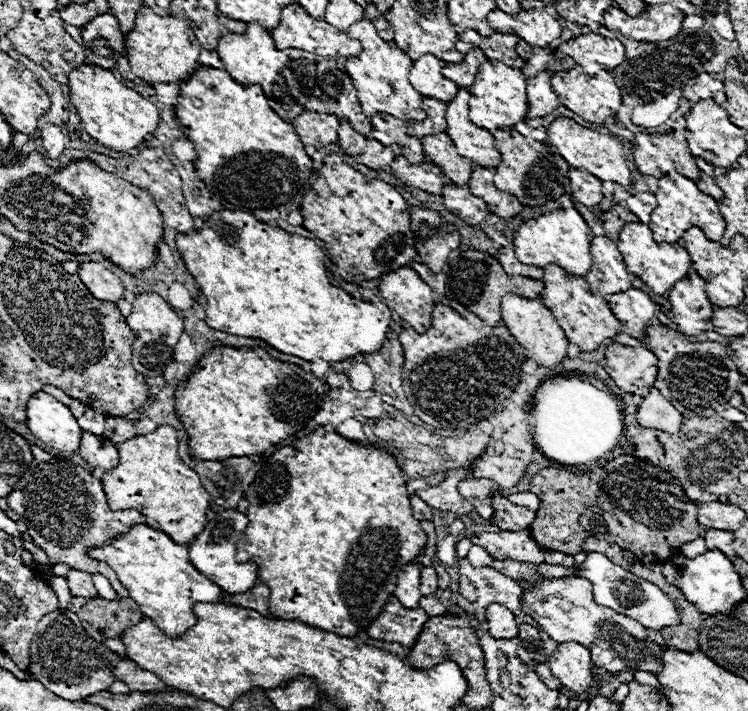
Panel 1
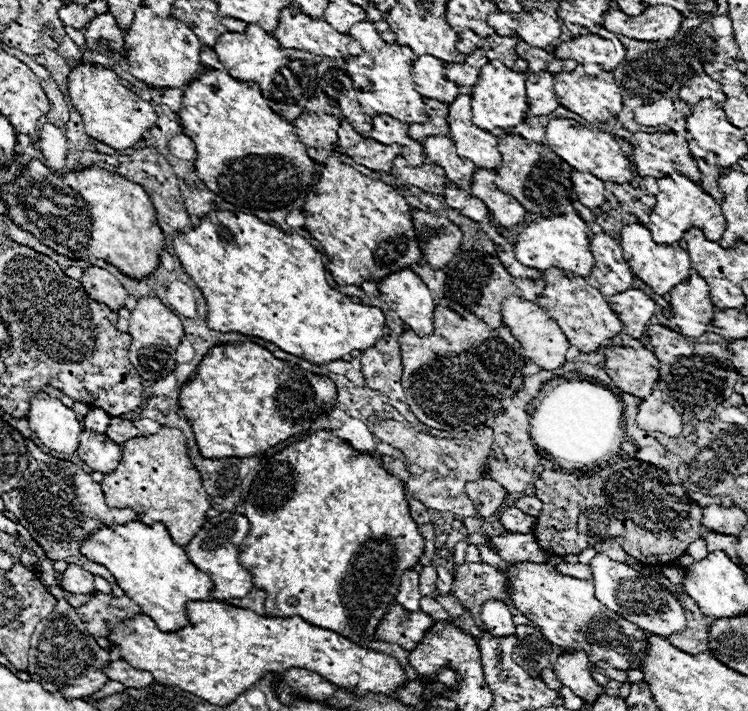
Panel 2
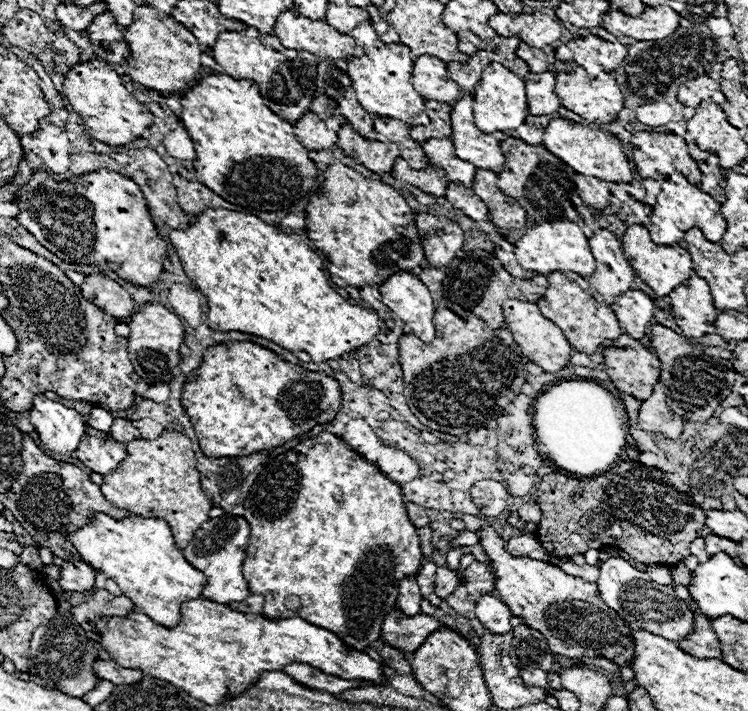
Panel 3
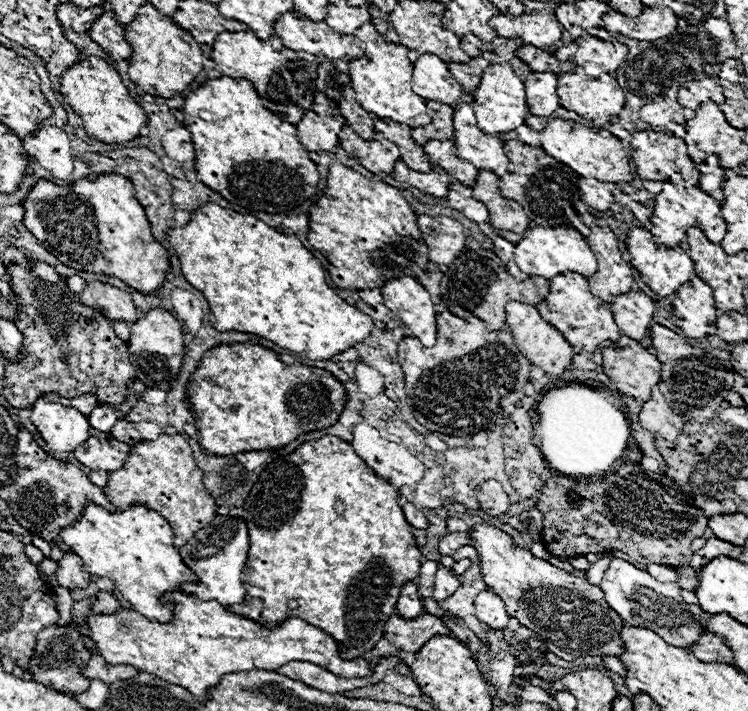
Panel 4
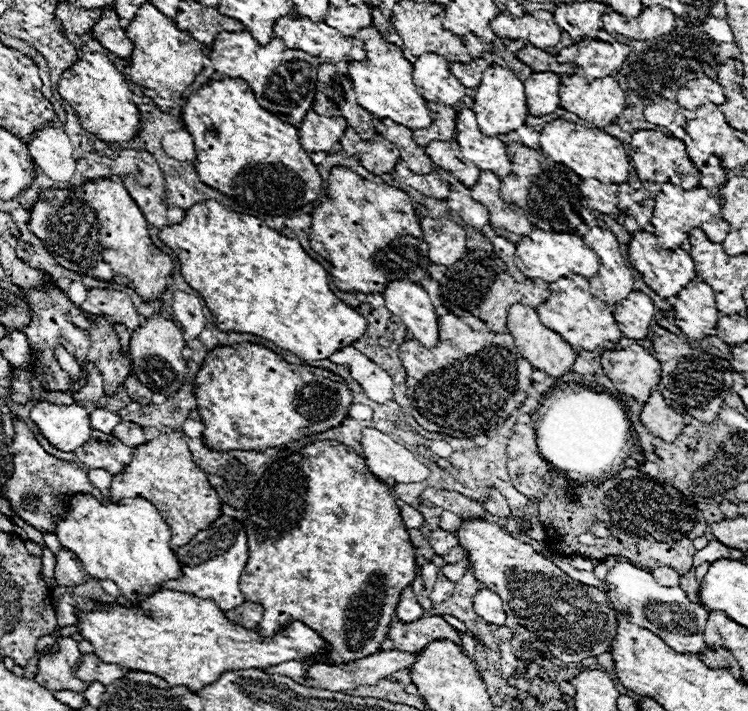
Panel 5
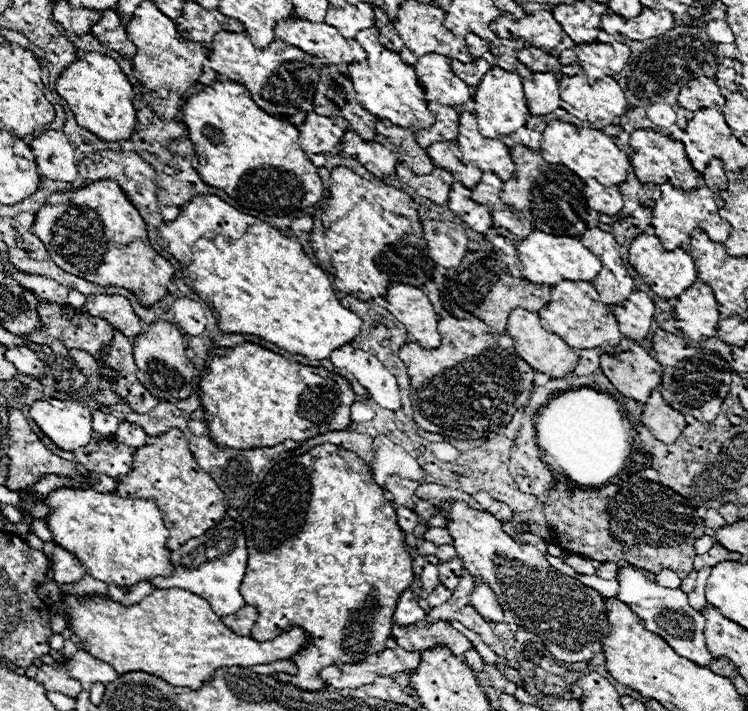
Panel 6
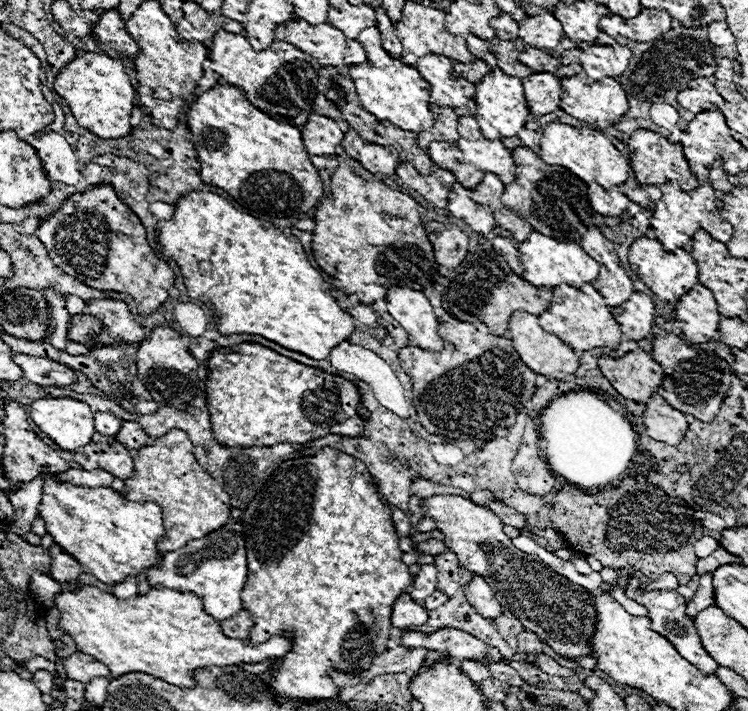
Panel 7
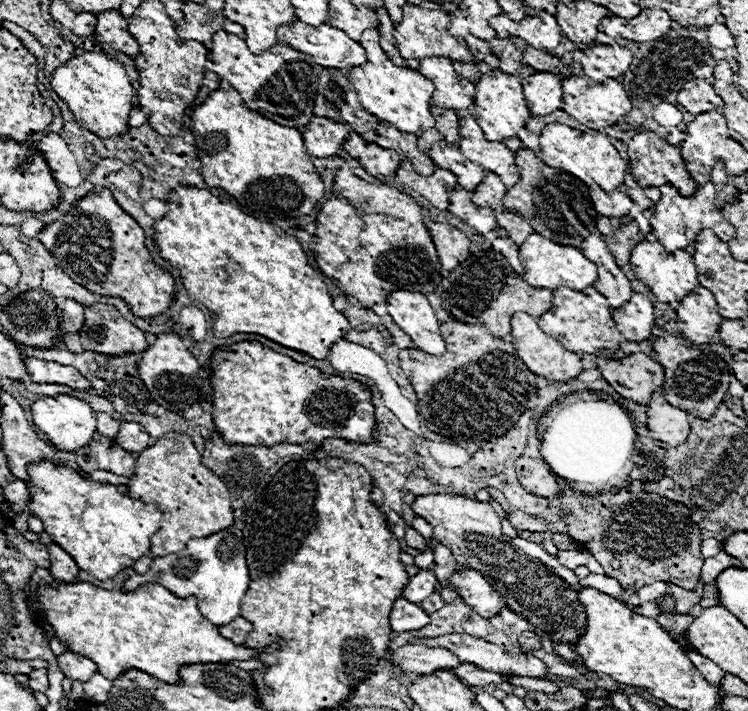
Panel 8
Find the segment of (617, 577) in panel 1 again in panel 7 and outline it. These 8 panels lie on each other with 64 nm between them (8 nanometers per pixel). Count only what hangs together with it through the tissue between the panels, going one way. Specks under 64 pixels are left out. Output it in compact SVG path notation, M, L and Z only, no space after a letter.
M632 576L630 578L630 582L628 582L628 590L626 590L626 596L628 598L632 598L632 600L636 600L636 602L640 602L640 604L646 604L648 606L648 616L650 616L650 620L652 620L652 628L656 630L656 632L662 632L662 636L666 636L676 648L678 648L678 652L686 658L686 660L690 660L690 664L694 664L702 674L706 674L706 676L714 676L716 674L716 668L718 668L718 664L706 654L706 650L702 648L702 644L700 644L700 636L698 636L698 632L696 632L696 628L694 628L694 622L692 620L686 620L686 606L684 606L684 598L678 594L678 592L674 592L674 590L656 590L656 592L650 592L650 594L640 594L640 590L638 590L638 578L636 576Z

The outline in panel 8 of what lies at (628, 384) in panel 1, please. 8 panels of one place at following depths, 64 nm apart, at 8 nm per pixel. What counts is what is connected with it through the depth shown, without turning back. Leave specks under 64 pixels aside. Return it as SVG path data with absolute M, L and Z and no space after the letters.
M644 352L630 354L622 360L600 356L596 362L602 378L622 396L638 404L648 404L652 394L664 384L664 370Z

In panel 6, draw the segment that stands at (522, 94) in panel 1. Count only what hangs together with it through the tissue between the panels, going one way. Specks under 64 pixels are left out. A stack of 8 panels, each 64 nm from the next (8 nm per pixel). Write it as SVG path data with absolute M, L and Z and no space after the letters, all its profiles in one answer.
M498 66L488 70L480 84L474 88L474 116L478 120L478 128L482 136L486 138L498 138L498 136L508 136L514 134L518 128L522 128L530 116L524 90L522 90L522 78L518 74L506 72Z

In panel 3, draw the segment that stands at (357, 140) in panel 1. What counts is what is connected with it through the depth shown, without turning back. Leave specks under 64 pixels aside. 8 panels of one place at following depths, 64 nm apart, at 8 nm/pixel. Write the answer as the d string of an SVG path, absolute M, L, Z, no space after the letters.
M344 124L340 128L338 146L344 150L346 156L354 158L358 164L366 166L376 174L392 172L396 158L400 158L400 150L396 144L392 142L384 144L384 142L362 138L358 132L352 130L350 124Z

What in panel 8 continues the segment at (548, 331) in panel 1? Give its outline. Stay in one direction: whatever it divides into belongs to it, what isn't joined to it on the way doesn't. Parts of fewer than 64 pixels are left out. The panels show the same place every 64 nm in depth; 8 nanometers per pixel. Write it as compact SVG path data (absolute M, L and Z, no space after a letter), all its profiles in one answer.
M524 312L514 314L510 338L512 338L514 346L518 348L518 356L522 358L522 362L536 376L544 376L550 382L570 382L582 372L580 356L566 350L566 348L562 348L562 344L558 344L558 340L554 340L552 336L542 332L542 328L536 324L536 318L530 316L530 314L524 314Z

